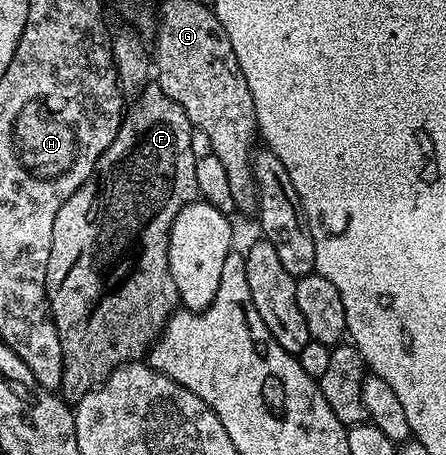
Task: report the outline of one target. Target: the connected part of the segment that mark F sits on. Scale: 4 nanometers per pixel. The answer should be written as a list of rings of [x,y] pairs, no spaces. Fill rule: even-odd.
[[[144,85],[139,88],[136,100],[132,108],[127,108],[126,114],[120,120],[120,128],[114,137],[114,141],[102,153],[102,157],[96,162],[92,176],[88,178],[78,190],[76,190],[65,203],[60,206],[54,217],[54,237],[50,241],[50,257],[44,274],[44,289],[46,292],[46,306],[52,316],[52,323],[58,329],[58,341],[62,343],[62,381],[59,390],[63,398],[69,404],[74,405],[86,393],[90,393],[95,387],[99,387],[109,375],[113,375],[120,367],[127,363],[143,360],[147,356],[151,346],[160,338],[168,320],[172,318],[180,303],[180,294],[174,285],[174,277],[168,268],[168,246],[170,245],[170,229],[174,225],[174,217],[182,213],[186,205],[197,202],[200,190],[196,177],[196,161],[194,149],[190,149],[190,137],[193,125],[186,117],[182,105],[178,101],[170,101],[166,93],[162,93],[159,85]]]

